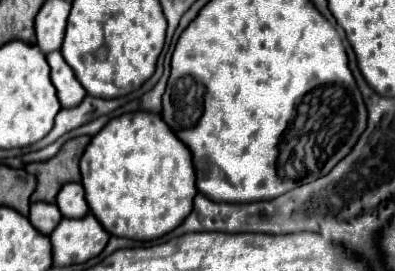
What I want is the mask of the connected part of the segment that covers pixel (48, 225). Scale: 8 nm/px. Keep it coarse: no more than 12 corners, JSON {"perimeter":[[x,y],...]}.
{"perimeter":[[34,202],[28,220],[48,234],[62,220],[56,204]]}

